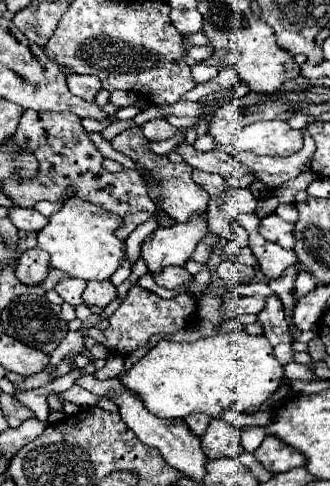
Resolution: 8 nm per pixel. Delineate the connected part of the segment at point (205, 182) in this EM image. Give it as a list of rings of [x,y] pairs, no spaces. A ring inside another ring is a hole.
[[[198,169],[192,171],[192,181],[196,181],[200,187],[204,187],[204,191],[208,191],[208,195],[214,195],[214,197],[224,193],[226,187],[228,187],[228,183],[220,175],[204,173],[204,171],[198,171]]]

